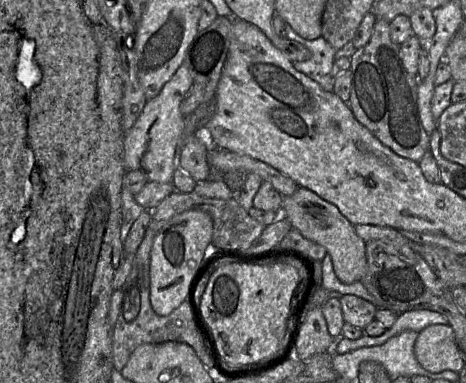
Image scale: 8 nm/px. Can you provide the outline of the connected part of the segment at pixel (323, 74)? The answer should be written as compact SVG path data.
M293 30L287 33L287 38L299 42L311 52L310 59L294 62L294 68L316 81L323 90L333 92L335 77L332 75L332 69L337 50L322 36L308 40Z

